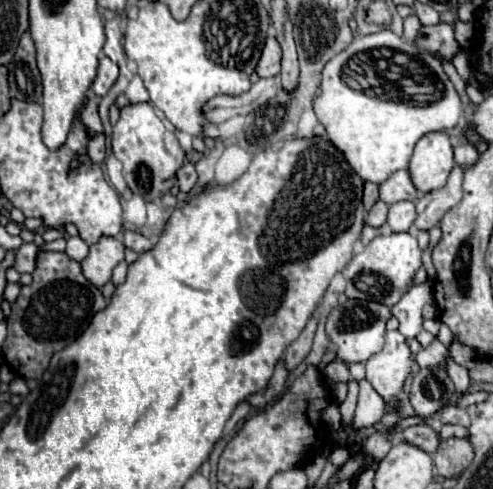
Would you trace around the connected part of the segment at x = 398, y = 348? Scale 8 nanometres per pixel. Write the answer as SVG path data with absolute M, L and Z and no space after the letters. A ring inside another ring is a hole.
M394 330L386 334L384 348L366 362L366 380L384 400L394 400L404 392L412 370L414 358L408 340Z

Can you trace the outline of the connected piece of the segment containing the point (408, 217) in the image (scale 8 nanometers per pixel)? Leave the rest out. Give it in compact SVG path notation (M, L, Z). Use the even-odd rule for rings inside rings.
M396 202L390 206L388 212L388 226L392 228L392 232L408 232L410 226L414 224L416 218L416 210L414 210L414 202Z

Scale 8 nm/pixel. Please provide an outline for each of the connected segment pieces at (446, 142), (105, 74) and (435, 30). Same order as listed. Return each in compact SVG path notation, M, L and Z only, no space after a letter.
M430 132L416 142L410 160L410 176L420 192L442 188L452 166L452 144L446 132Z
M102 58L100 66L98 66L98 76L92 84L92 92L98 98L104 98L116 80L118 80L118 66L114 62L110 62L110 58Z
M444 22L436 26L424 26L420 30L416 46L420 50L428 50L430 54L440 54L450 60L458 50L458 42L454 40L454 26Z

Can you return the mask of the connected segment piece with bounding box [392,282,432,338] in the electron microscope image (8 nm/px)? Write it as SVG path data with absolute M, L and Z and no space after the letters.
M422 282L412 286L410 292L392 306L392 314L400 320L400 332L406 338L414 338L422 330L422 306L432 300L432 284Z

